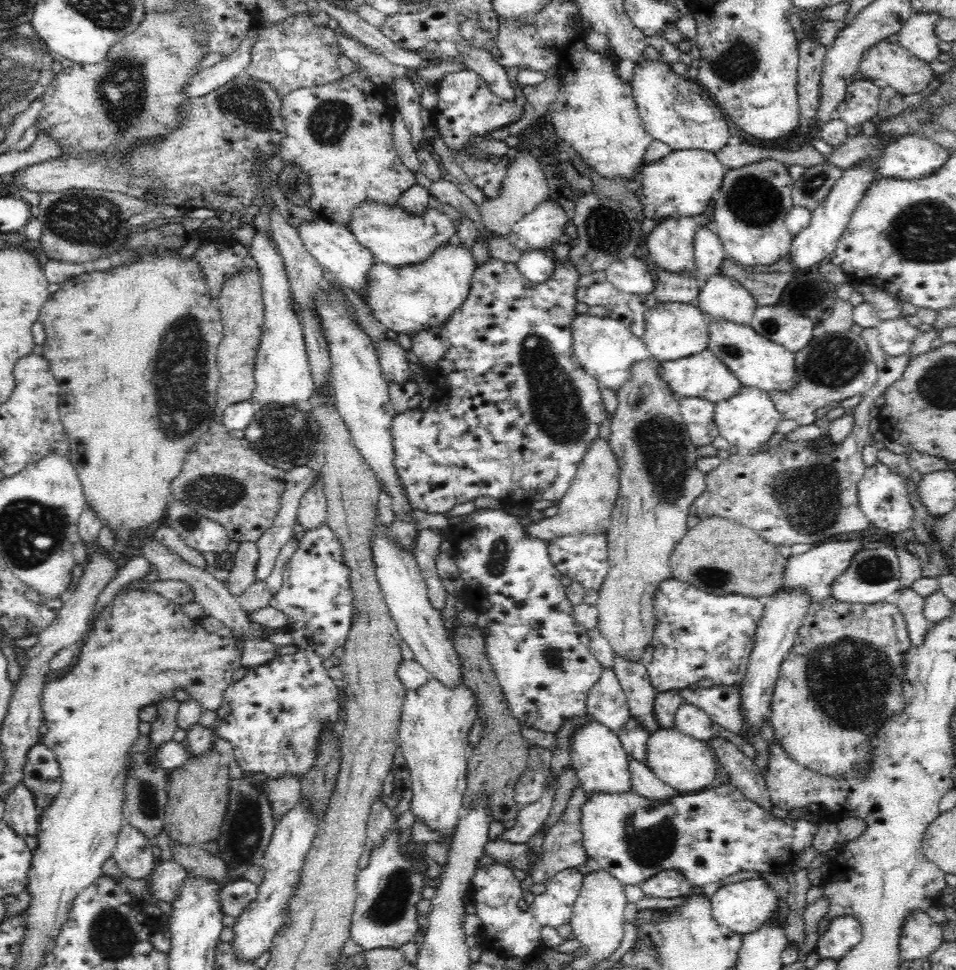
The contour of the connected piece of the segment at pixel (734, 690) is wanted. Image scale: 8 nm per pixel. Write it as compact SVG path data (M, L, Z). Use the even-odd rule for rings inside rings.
M740 684L736 686L713 686L709 688L697 687L690 689L686 687L679 689L682 700L686 704L693 704L710 715L715 724L743 736L745 727L741 715Z

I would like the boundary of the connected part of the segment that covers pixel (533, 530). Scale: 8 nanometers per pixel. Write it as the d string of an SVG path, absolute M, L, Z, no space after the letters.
M595 438L586 449L579 462L576 474L572 477L570 488L560 500L558 514L544 518L526 527L528 537L549 541L568 534L604 534L610 526L612 510L616 506L619 492L619 464L609 441Z

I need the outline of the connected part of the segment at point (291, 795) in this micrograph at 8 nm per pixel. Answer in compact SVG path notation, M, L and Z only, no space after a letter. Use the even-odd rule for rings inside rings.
M282 776L282 778L274 779L268 783L266 788L266 799L272 805L272 815L274 815L274 822L276 822L288 809L296 806L296 803L301 797L300 784L301 778L299 776Z

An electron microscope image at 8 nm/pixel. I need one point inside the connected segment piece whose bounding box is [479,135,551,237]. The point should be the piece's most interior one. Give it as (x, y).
(525, 186)

